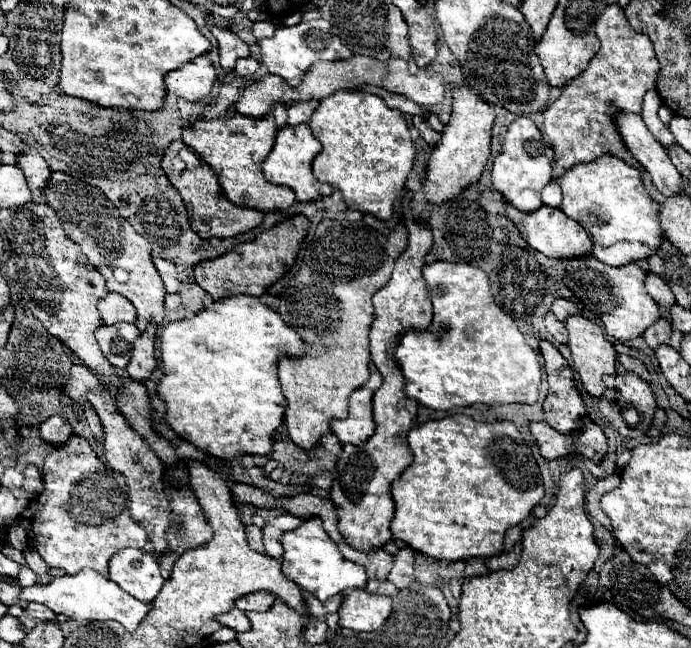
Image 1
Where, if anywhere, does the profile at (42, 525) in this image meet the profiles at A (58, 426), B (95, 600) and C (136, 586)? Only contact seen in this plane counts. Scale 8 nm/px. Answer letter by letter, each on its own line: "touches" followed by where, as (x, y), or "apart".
A: touches (64, 442)
B: touches (89, 568)
C: touches (116, 552)

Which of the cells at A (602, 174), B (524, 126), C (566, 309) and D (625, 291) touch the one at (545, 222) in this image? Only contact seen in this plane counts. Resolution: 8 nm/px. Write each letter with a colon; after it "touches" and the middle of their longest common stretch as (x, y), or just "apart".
A: touches (581, 226)
B: touches (521, 210)
C: apart
D: touches (576, 256)

